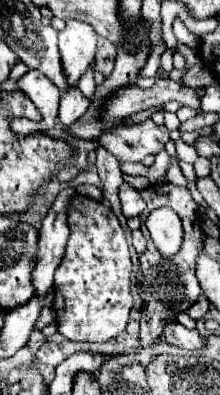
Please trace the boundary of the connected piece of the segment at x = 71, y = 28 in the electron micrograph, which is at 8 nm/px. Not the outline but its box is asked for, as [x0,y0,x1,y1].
[58,20,96,86]

